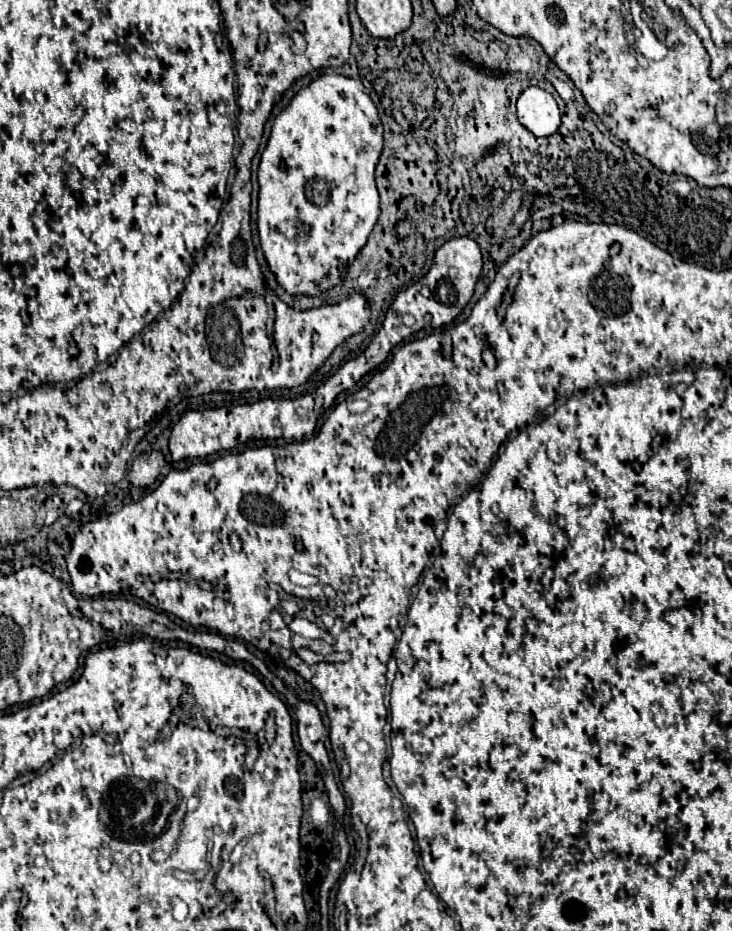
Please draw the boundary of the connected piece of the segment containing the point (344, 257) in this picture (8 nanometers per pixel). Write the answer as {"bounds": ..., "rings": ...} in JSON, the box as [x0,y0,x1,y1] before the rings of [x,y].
{"bounds":[257,75,383,295],"rings":[[[321,75],[319,79],[315,79],[309,87],[301,89],[293,101],[285,107],[285,111],[281,111],[271,127],[271,137],[267,141],[267,147],[261,155],[261,165],[259,165],[259,219],[257,219],[257,227],[259,227],[259,237],[261,237],[261,249],[265,253],[265,259],[271,267],[271,271],[275,273],[279,285],[291,293],[291,295],[321,295],[323,291],[335,287],[343,275],[347,273],[347,267],[353,263],[353,259],[357,257],[357,253],[363,249],[363,245],[367,243],[369,233],[373,231],[373,227],[379,221],[381,215],[381,205],[379,205],[379,191],[377,191],[377,183],[375,183],[375,167],[379,163],[381,157],[381,147],[383,147],[383,125],[377,113],[375,103],[369,97],[369,91],[363,87],[361,81],[357,79],[349,79],[343,75]]]}

